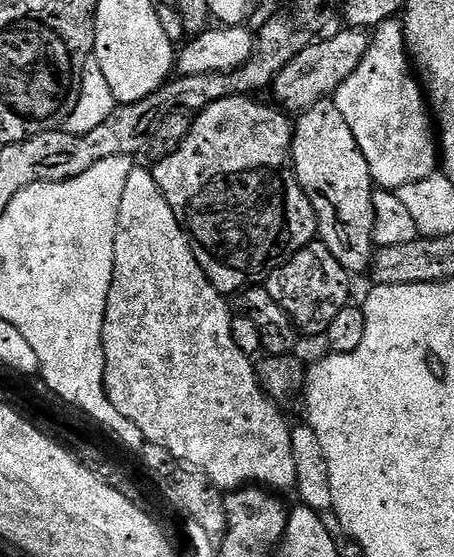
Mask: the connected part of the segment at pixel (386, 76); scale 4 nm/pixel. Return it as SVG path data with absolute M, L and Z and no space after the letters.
M399 18L387 19L371 32L358 69L342 81L334 102L338 113L346 117L358 149L362 149L362 157L370 165L372 182L377 188L399 189L437 174L438 135L424 88L410 70L404 25Z

